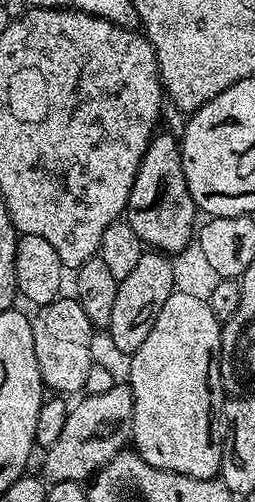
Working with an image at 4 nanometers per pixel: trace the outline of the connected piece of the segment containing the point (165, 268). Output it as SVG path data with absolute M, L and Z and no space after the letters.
M146 252L138 260L138 268L134 268L130 276L119 279L118 296L114 296L114 313L110 315L106 334L107 337L112 337L113 344L125 356L135 354L138 348L142 348L146 336L150 336L150 328L154 328L154 320L158 320L158 312L162 312L162 304L166 304L166 300L174 293L174 274L173 263L165 255L159 252Z

